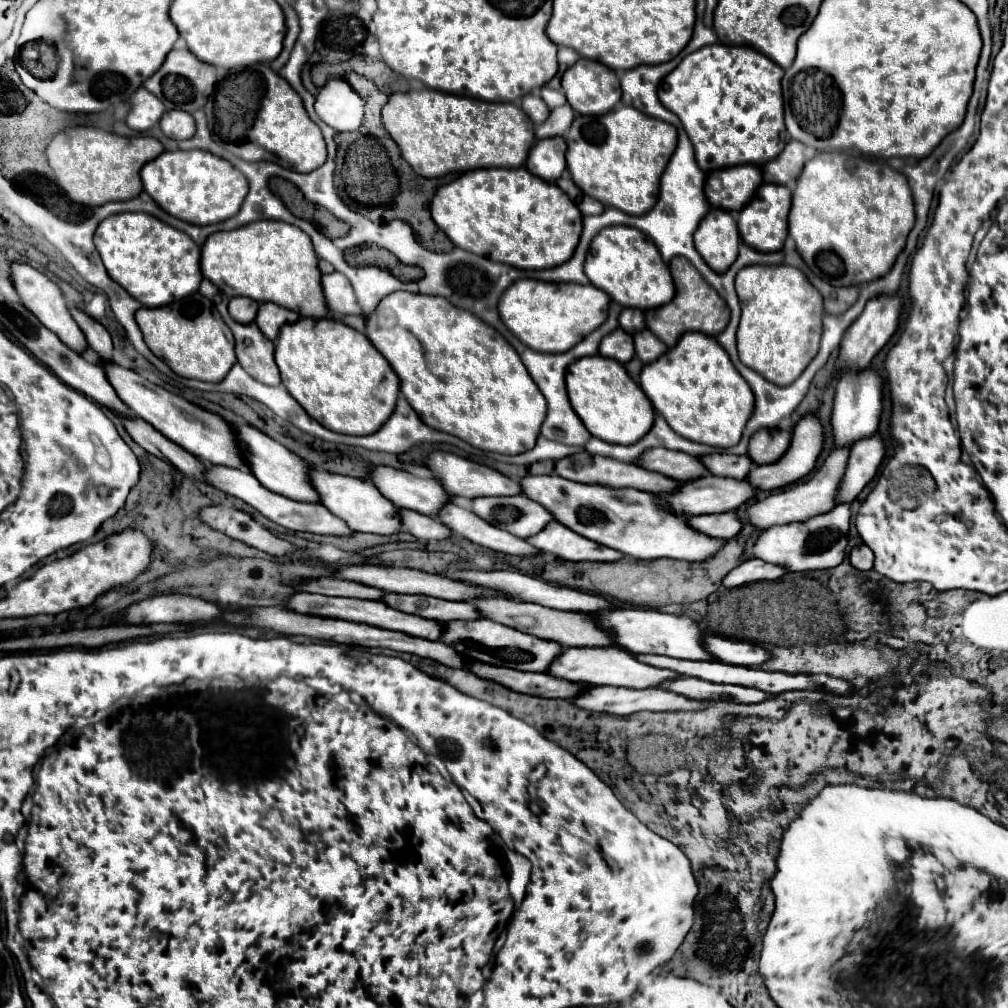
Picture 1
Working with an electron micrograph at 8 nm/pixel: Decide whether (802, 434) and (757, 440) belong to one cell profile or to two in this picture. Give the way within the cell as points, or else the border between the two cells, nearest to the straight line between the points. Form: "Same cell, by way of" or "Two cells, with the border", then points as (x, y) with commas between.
Two cells, with the border (754, 465), (766, 465), (778, 461), (785, 454), (785, 451), (789, 448), (790, 438), (792, 437), (791, 429)

